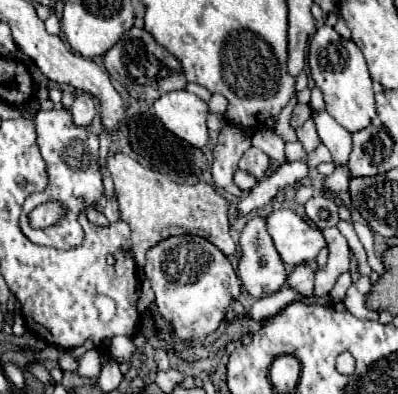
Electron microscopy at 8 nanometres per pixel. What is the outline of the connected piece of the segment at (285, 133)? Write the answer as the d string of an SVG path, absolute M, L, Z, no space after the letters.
M296 97L291 98L289 104L283 108L281 114L278 116L275 132L283 139L284 142L295 142L297 136L295 130L290 126L290 118L294 107L297 104Z

